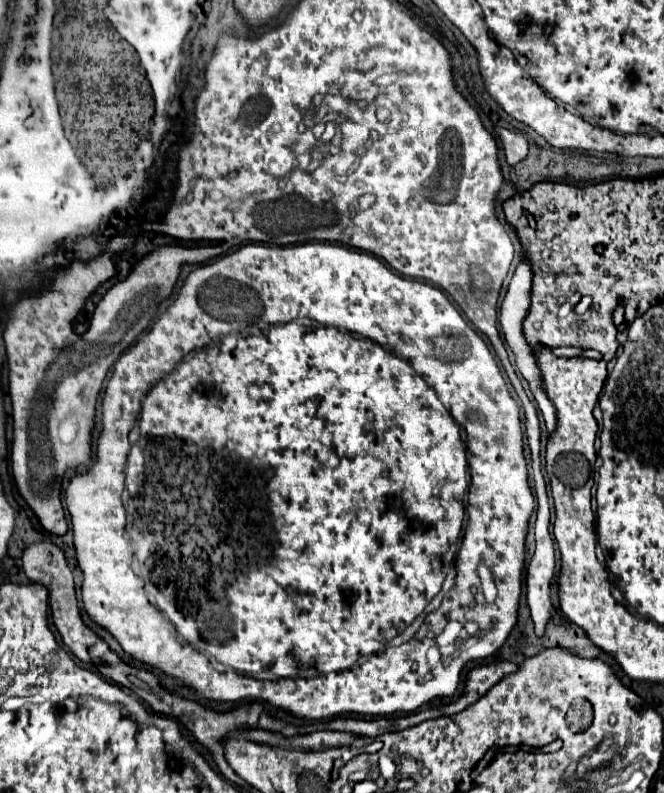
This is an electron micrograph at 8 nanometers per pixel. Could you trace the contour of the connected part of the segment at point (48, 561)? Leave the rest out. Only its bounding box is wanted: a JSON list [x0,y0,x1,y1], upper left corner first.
[22,542,104,664]

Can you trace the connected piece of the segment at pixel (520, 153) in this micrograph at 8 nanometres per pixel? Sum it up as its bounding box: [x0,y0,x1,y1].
[498,128,528,166]

